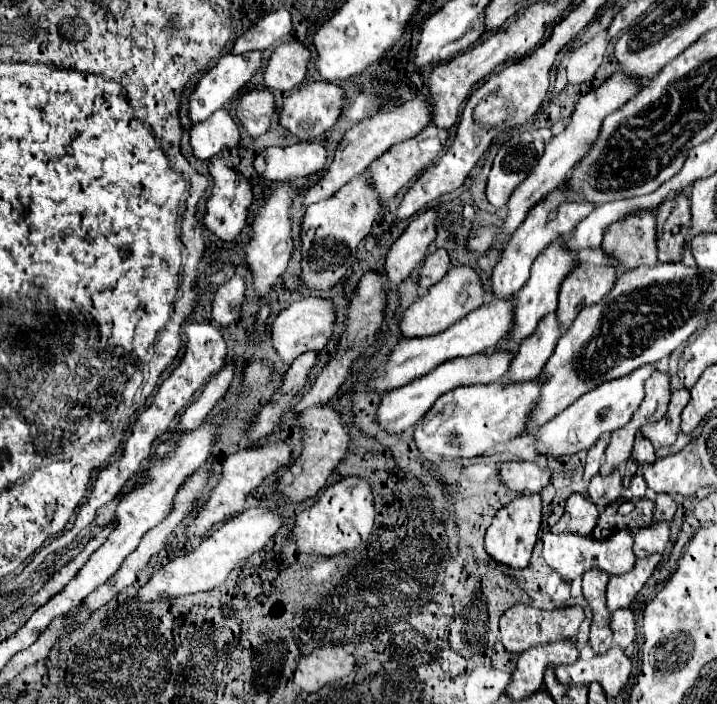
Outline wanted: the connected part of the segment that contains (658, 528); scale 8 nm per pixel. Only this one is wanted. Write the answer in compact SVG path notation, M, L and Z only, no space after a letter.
M652 523L648 527L642 527L634 537L634 553L636 557L664 553L668 539L670 539L668 523Z

